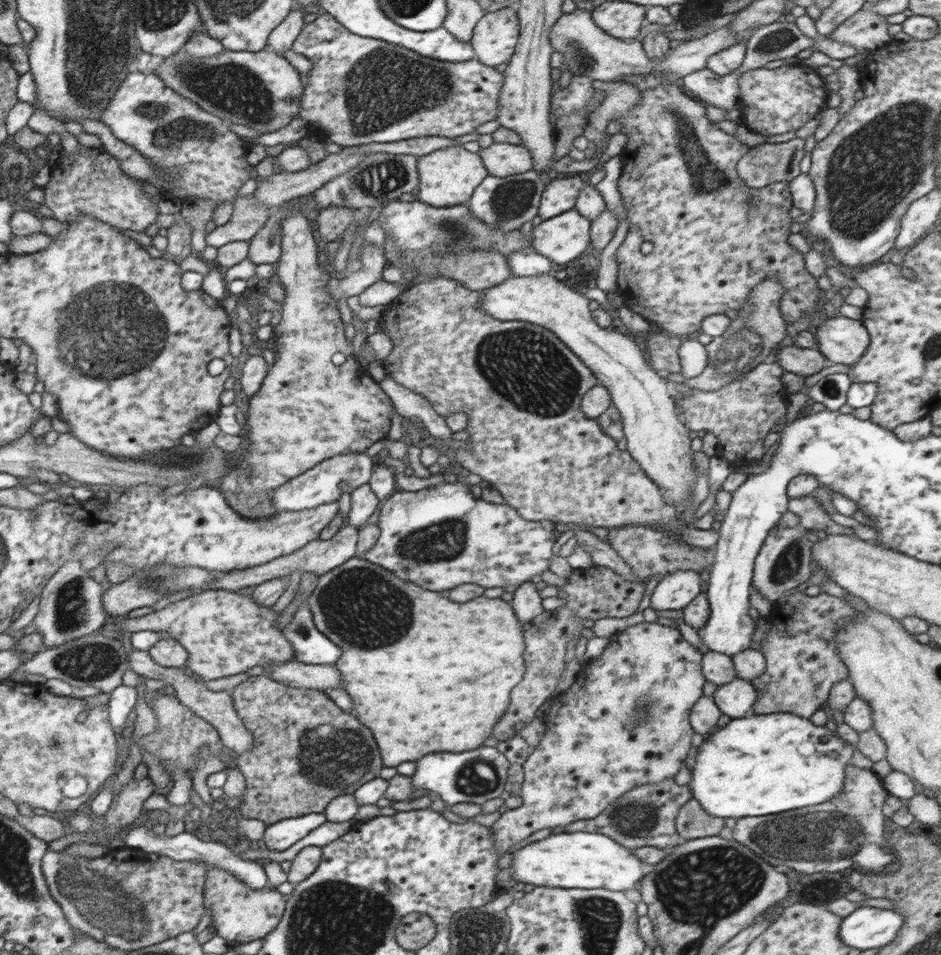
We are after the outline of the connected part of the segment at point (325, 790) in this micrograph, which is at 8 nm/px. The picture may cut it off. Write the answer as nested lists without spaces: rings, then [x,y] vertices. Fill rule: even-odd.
[[[265,675],[251,676],[244,682],[238,684],[234,687],[232,691],[229,692],[233,697],[233,704],[235,706],[235,712],[241,718],[241,722],[244,727],[252,733],[254,737],[255,745],[252,745],[250,751],[246,751],[237,756],[238,759],[238,769],[241,769],[242,774],[246,778],[246,791],[242,795],[242,800],[240,801],[240,812],[244,818],[258,819],[261,820],[265,826],[270,826],[271,824],[276,824],[276,822],[292,818],[299,817],[310,813],[323,813],[324,809],[328,806],[328,803],[342,795],[353,794],[353,792],[362,786],[365,782],[370,782],[370,779],[375,779],[380,776],[380,770],[382,770],[383,762],[381,760],[381,754],[378,752],[378,746],[370,734],[370,730],[360,724],[354,716],[346,714],[332,699],[328,698],[323,691],[316,689],[307,688],[296,688],[285,685],[284,683],[272,680],[270,677]],[[260,734],[264,734],[267,742],[260,743],[258,738]]]

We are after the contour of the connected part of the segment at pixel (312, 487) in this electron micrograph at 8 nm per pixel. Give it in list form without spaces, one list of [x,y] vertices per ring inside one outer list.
[[[348,453],[328,458],[320,464],[292,478],[278,489],[272,490],[272,505],[276,512],[300,511],[338,501],[344,492],[351,493],[358,486],[369,482],[372,474],[372,457],[366,453]]]

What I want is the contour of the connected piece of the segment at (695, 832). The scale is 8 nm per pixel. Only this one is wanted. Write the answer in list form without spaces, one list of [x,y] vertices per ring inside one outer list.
[[[694,798],[680,807],[675,822],[678,834],[685,840],[716,836],[725,826],[724,818],[706,814]]]

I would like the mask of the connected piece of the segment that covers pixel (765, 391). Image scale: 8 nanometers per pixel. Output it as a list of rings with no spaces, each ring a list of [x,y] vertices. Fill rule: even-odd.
[[[768,360],[718,390],[690,389],[690,396],[681,392],[682,398],[676,405],[684,412],[685,424],[690,430],[706,430],[716,436],[721,457],[732,464],[741,458],[758,463],[767,450],[763,444],[765,435],[786,416],[787,395],[781,379],[783,371],[778,363]]]

